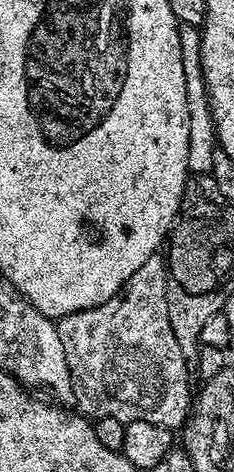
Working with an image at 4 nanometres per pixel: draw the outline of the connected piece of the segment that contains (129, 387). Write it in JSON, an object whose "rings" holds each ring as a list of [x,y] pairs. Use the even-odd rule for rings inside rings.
{"rings":[[[156,254],[145,258],[141,262],[141,266],[135,269],[132,276],[127,277],[127,285],[123,287],[123,291],[118,296],[109,298],[101,306],[90,308],[89,310],[81,310],[73,312],[68,316],[58,317],[57,327],[61,334],[61,346],[65,346],[65,362],[69,366],[69,374],[71,375],[71,385],[75,391],[74,403],[79,404],[78,411],[87,418],[98,418],[108,416],[109,418],[117,418],[124,425],[129,422],[153,422],[153,426],[165,426],[172,430],[178,429],[180,425],[186,421],[189,413],[193,408],[193,388],[191,392],[191,384],[187,381],[189,369],[187,359],[181,354],[181,346],[177,346],[177,338],[173,334],[173,326],[169,326],[169,306],[167,305],[167,262],[162,255]]]}

